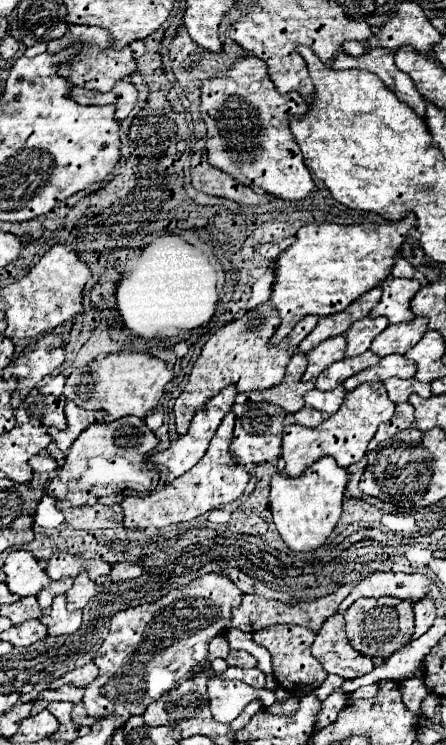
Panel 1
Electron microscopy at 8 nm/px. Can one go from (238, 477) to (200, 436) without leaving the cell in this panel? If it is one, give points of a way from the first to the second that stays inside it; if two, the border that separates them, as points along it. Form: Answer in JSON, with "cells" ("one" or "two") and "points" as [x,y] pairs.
{"cells":"two","points":[[182,475],[198,464],[202,456],[206,454],[206,450],[216,430],[220,427],[224,416],[231,411]]}

